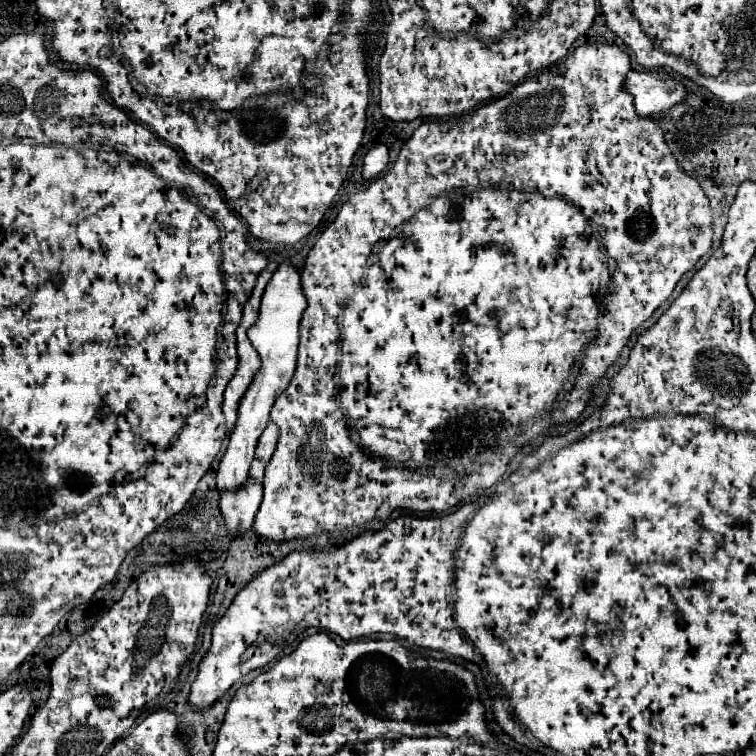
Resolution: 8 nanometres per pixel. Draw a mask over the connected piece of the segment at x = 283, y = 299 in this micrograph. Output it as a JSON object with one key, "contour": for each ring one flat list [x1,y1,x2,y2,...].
{"contour":[[284,263,276,269,272,275,272,281,268,283,264,295,262,295,262,305,256,323,248,329,248,339,254,345,254,349,260,355,260,369,256,377,252,379,252,385,240,399,238,407,238,421,230,433,228,449,220,461,218,473,216,473,216,485,218,489,236,489,240,487,242,481,248,479,248,469,254,459,254,449,258,443,258,437,262,435,264,427,270,421,270,409,276,401,276,397,288,387,294,369,296,369,296,355,298,355,298,325,300,317,306,309,306,299,302,293,300,285,300,271,294,269,292,265]]}

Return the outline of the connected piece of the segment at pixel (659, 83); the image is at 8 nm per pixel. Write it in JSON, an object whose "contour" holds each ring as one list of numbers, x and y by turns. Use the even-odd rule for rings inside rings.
{"contour":[[630,71,624,81,624,91,634,97,634,109,640,117,670,109,686,97,678,79,658,71]]}

